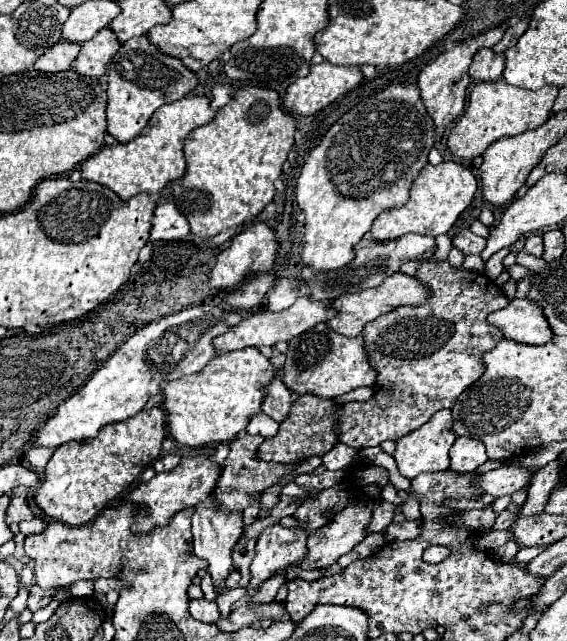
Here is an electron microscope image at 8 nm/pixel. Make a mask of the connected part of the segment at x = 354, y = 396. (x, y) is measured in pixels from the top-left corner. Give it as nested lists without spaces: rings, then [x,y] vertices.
[[[361,387],[351,391],[350,393],[346,393],[340,397],[334,399],[334,402],[337,405],[342,405],[351,401],[367,401],[374,394],[374,388],[370,387]]]

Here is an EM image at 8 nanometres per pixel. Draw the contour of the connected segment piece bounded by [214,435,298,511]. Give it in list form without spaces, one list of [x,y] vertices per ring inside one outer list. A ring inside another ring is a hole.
[[[246,435],[242,439],[234,439],[230,443],[230,455],[224,461],[224,471],[218,479],[218,487],[214,491],[214,499],[224,507],[224,509],[238,509],[242,511],[246,505],[250,505],[252,501],[256,501],[258,493],[262,493],[264,489],[272,487],[284,473],[288,473],[290,469],[294,469],[298,463],[294,465],[278,465],[278,463],[266,463],[260,461],[256,455],[258,445],[264,441],[264,437],[260,435]]]

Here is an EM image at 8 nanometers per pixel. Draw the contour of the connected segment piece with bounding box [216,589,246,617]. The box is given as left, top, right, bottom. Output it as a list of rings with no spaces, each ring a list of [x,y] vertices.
[[[230,589],[230,591],[222,591],[222,593],[216,597],[216,603],[218,603],[220,615],[222,615],[222,617],[230,615],[232,605],[234,605],[236,601],[240,601],[244,595],[246,595],[246,589]]]

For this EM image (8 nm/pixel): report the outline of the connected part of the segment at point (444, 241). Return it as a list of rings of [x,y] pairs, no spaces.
[[[447,234],[439,235],[436,239],[437,250],[436,253],[432,256],[432,259],[435,261],[443,261],[448,257],[450,250],[452,249],[452,241],[447,236]]]

